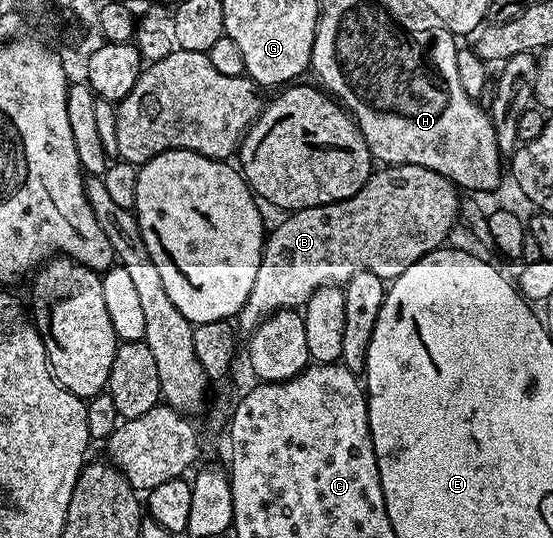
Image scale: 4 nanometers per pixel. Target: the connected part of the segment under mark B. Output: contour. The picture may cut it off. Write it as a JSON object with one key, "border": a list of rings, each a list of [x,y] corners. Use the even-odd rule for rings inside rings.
{"border":[[[405,164],[374,170],[367,183],[346,201],[290,212],[286,216],[289,218],[279,222],[274,229],[272,226],[265,238],[255,284],[251,286],[251,295],[247,295],[247,303],[235,318],[236,324],[242,330],[252,331],[280,309],[300,310],[315,291],[349,281],[363,271],[379,275],[386,283],[392,282],[394,277],[403,275],[411,263],[442,248],[450,240],[459,221],[458,200],[456,186],[445,176],[417,164]]]}

